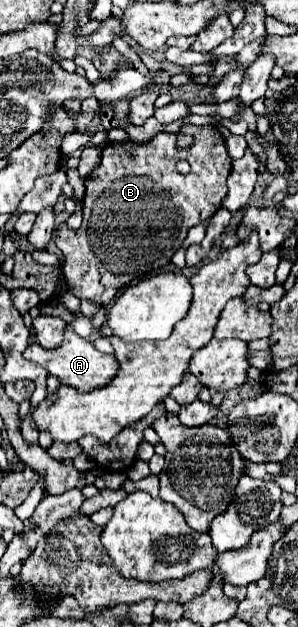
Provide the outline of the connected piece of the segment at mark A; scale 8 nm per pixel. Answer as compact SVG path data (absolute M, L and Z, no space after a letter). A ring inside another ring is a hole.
M66 326L66 332L64 332L64 342L54 348L54 350L46 350L38 344L32 344L24 350L24 358L36 362L38 366L46 368L48 374L56 376L62 384L68 384L68 386L74 386L82 392L90 392L90 390L96 390L96 388L104 388L116 374L118 374L118 362L114 356L108 356L108 354L102 354L94 348L94 344L86 338L80 338L72 326Z

